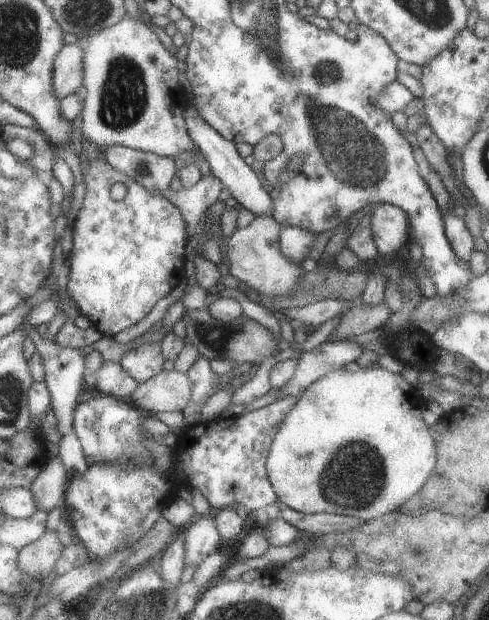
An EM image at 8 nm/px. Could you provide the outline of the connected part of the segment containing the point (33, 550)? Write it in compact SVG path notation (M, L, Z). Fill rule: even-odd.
M45 531L44 535L19 551L17 565L19 569L23 569L23 573L29 573L39 579L49 575L49 571L55 567L65 549L57 533L57 531Z

